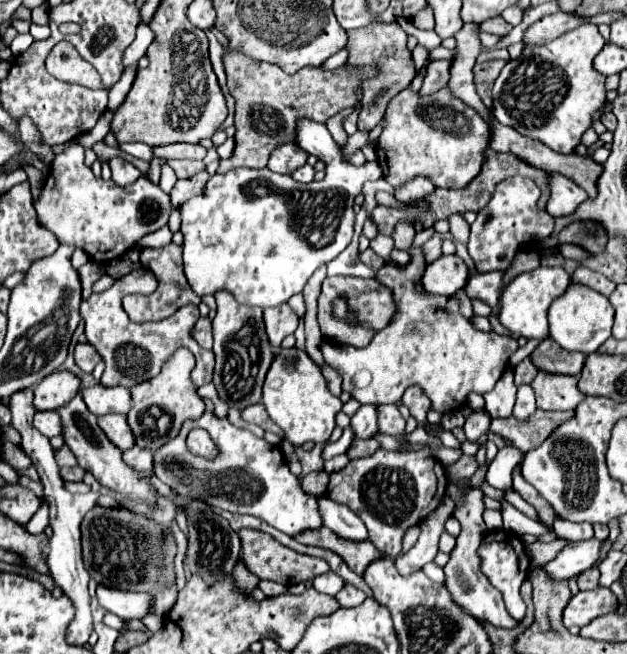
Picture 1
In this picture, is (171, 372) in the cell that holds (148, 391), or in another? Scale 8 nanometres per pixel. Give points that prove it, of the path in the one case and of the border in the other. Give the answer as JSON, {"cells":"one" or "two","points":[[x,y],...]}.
{"cells":"one","points":[[159,382]]}

